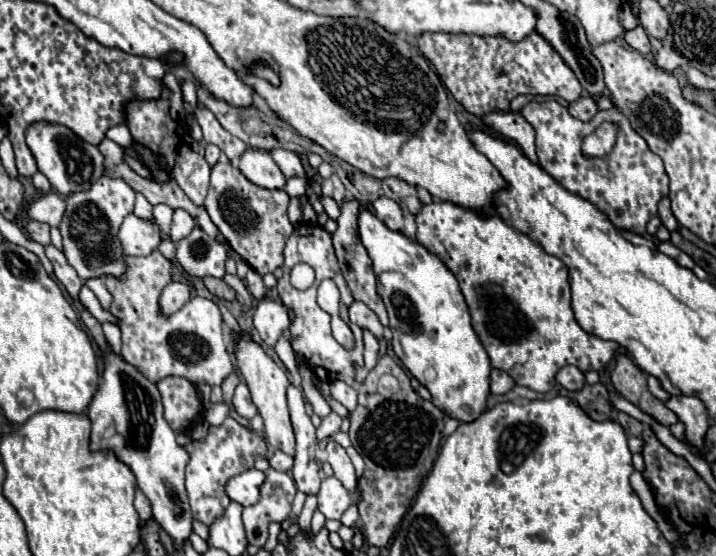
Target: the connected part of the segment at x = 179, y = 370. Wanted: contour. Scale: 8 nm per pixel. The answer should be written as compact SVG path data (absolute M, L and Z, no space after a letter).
M158 250L144 258L128 256L126 264L128 264L128 270L122 278L114 278L114 276L104 278L104 284L106 284L108 292L112 294L110 310L120 320L122 358L126 362L134 364L152 382L160 382L166 376L182 376L182 378L190 380L192 384L200 384L200 382L208 382L210 386L222 384L224 376L234 372L234 366L232 366L232 360L228 360L228 350L224 344L224 322L222 322L218 306L210 298L194 296L176 314L164 316L164 314L160 314L158 298L160 298L162 288L170 280L172 264Z

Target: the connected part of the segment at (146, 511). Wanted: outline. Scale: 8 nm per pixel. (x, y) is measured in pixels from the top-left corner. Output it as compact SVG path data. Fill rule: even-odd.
M140 488L136 490L136 502L134 502L134 506L136 506L138 514L140 514L140 522L142 522L142 524L144 524L148 518L152 518L150 502L148 502L148 498L142 494L142 490L140 490Z

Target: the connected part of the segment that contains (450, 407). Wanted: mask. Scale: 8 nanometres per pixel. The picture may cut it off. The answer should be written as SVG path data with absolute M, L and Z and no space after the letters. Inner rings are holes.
M370 210L358 214L358 234L378 276L378 294L388 310L392 348L412 376L432 394L432 402L460 422L476 420L490 394L490 358L472 330L470 312L458 280L444 262L430 254L416 240L390 230ZM432 366L436 378L428 382L424 370Z

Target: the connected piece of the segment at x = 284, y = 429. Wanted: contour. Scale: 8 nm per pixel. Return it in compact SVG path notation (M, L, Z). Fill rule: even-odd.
M240 332L238 340L236 340L236 348L234 348L234 358L236 358L236 368L240 370L244 382L248 384L250 392L252 392L252 400L264 420L264 434L268 444L274 450L282 450L286 454L294 454L294 430L288 418L288 404L286 404L286 388L288 388L288 376L286 372L276 366L276 362L262 350L262 346L258 342L252 340L250 334Z

